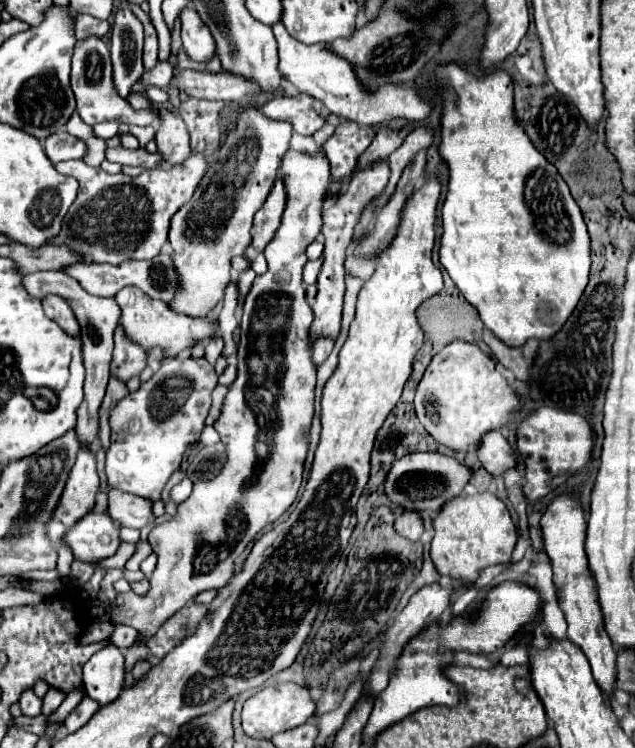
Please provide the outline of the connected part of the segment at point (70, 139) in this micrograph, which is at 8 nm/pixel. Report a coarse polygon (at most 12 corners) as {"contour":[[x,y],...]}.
{"contour":[[65,130],[43,148],[53,164],[83,158],[85,144]]}

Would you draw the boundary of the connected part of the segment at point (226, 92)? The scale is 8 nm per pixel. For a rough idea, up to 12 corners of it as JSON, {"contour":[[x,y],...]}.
{"contour":[[181,70],[173,88],[203,100],[239,102],[257,84],[219,72]]}

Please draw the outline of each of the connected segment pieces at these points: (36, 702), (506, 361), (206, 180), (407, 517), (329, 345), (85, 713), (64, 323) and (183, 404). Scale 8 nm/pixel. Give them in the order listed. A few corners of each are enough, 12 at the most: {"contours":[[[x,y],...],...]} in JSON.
{"contours":[[[31,688],[21,694],[19,706],[25,716],[41,714],[41,698]],[[489,330],[483,340],[499,364],[517,380],[529,382],[535,340],[523,348],[509,348]],[[253,104],[171,218],[183,286],[205,316],[251,242],[293,126]],[[399,510],[395,530],[403,538],[417,542],[423,522],[417,512]],[[327,338],[315,342],[313,364],[321,366],[333,350],[333,342]],[[85,696],[63,722],[67,732],[77,732],[89,722],[99,702]],[[45,296],[45,314],[67,334],[79,336],[71,306],[61,296]],[[171,358],[111,410],[111,488],[157,502],[217,372]]]}

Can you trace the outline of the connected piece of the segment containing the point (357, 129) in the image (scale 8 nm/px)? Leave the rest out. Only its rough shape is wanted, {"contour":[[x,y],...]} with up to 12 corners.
{"contour":[[341,122],[323,144],[331,178],[343,188],[375,128]]}

